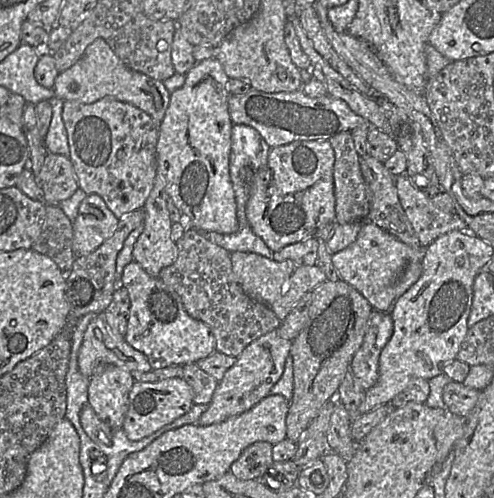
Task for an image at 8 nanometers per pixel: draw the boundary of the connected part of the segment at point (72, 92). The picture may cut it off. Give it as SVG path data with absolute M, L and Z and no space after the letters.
M102 38L94 40L74 65L57 75L53 91L62 100L77 100L85 104L112 97L146 112L157 125L163 120L171 95L162 81L127 67Z

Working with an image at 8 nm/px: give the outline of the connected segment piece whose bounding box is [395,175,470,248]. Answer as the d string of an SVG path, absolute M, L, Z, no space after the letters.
M406 175L396 176L395 186L401 206L422 248L450 231L470 232L457 212L438 208Z

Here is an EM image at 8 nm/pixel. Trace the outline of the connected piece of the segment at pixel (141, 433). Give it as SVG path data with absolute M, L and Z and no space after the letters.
M182 377L158 382L135 382L129 393L122 429L128 439L139 441L186 414L193 404L193 389Z

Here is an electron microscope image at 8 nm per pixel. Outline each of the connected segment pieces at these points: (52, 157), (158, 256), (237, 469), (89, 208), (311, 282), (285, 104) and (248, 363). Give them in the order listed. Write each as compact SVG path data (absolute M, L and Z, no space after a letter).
M47 153L39 176L42 200L47 205L59 205L78 189L73 164L68 156Z
M157 173L153 188L141 209L146 212L145 227L134 245L132 257L149 275L158 277L163 268L174 263L178 253L177 243L171 238L172 221L168 210L166 181L162 174Z
M265 441L251 444L244 449L229 471L241 480L261 479L274 462L272 458L273 446Z
M98 194L87 195L81 202L73 222L73 252L76 257L96 250L112 233L119 222Z
M251 252L231 253L232 272L243 291L253 300L269 306L281 322L308 292L327 280L318 265L299 265L291 260L275 261Z
M250 88L244 95L230 95L228 104L233 124L253 127L270 148L294 141L330 140L334 135L345 131L352 132L366 122L342 99L327 93L312 98L302 89L294 92L265 93Z
M273 330L244 348L236 362L226 371L217 384L207 410L196 424L211 425L242 414L270 394L271 388L281 378L290 355L292 341Z

